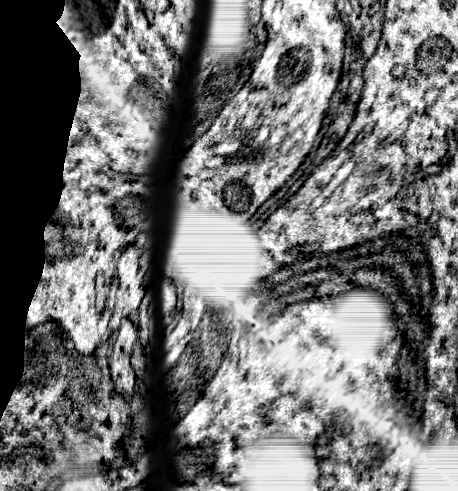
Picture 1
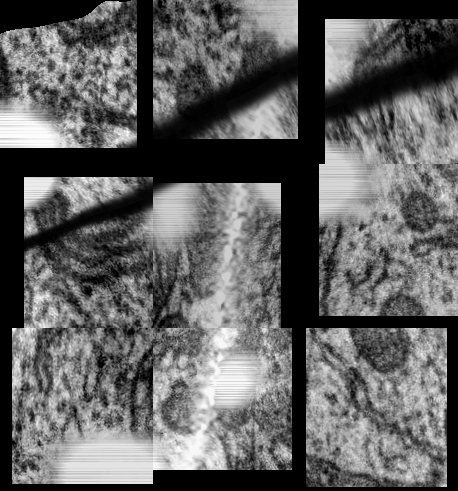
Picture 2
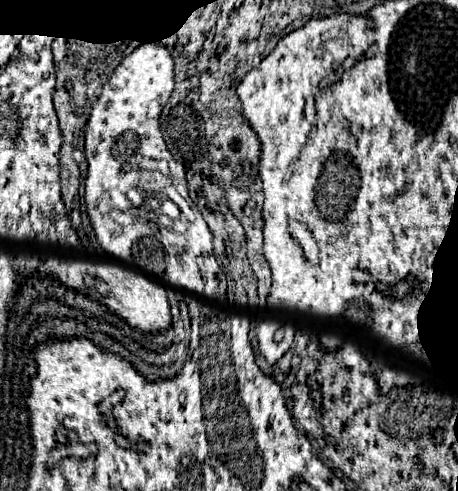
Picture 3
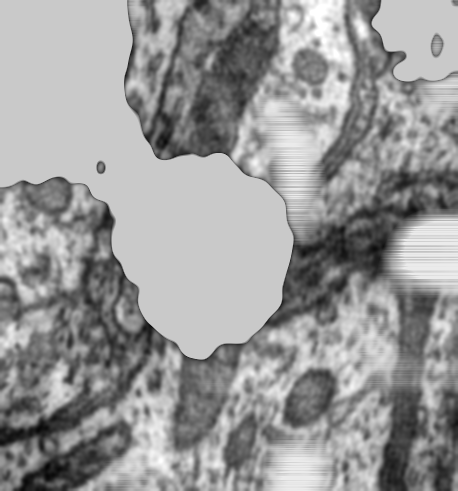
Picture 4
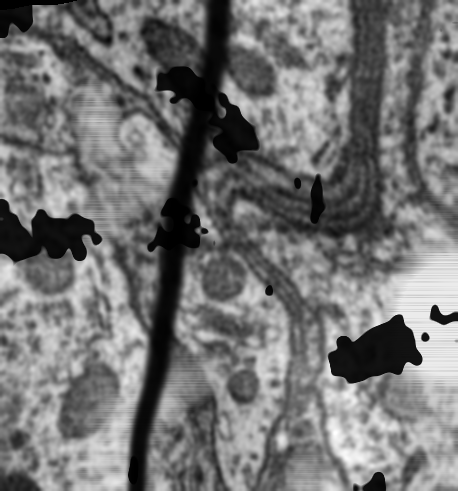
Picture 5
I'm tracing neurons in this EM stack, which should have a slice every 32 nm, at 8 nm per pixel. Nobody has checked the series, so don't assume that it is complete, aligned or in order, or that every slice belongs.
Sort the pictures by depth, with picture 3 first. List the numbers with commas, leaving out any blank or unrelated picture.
3, 2, 1, 5, 4

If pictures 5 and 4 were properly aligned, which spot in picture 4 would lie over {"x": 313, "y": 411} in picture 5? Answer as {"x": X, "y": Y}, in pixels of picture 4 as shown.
{"x": 383, "y": 60}

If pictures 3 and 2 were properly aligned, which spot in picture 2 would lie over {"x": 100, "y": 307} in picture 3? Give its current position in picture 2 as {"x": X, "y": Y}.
{"x": 141, "y": 248}

